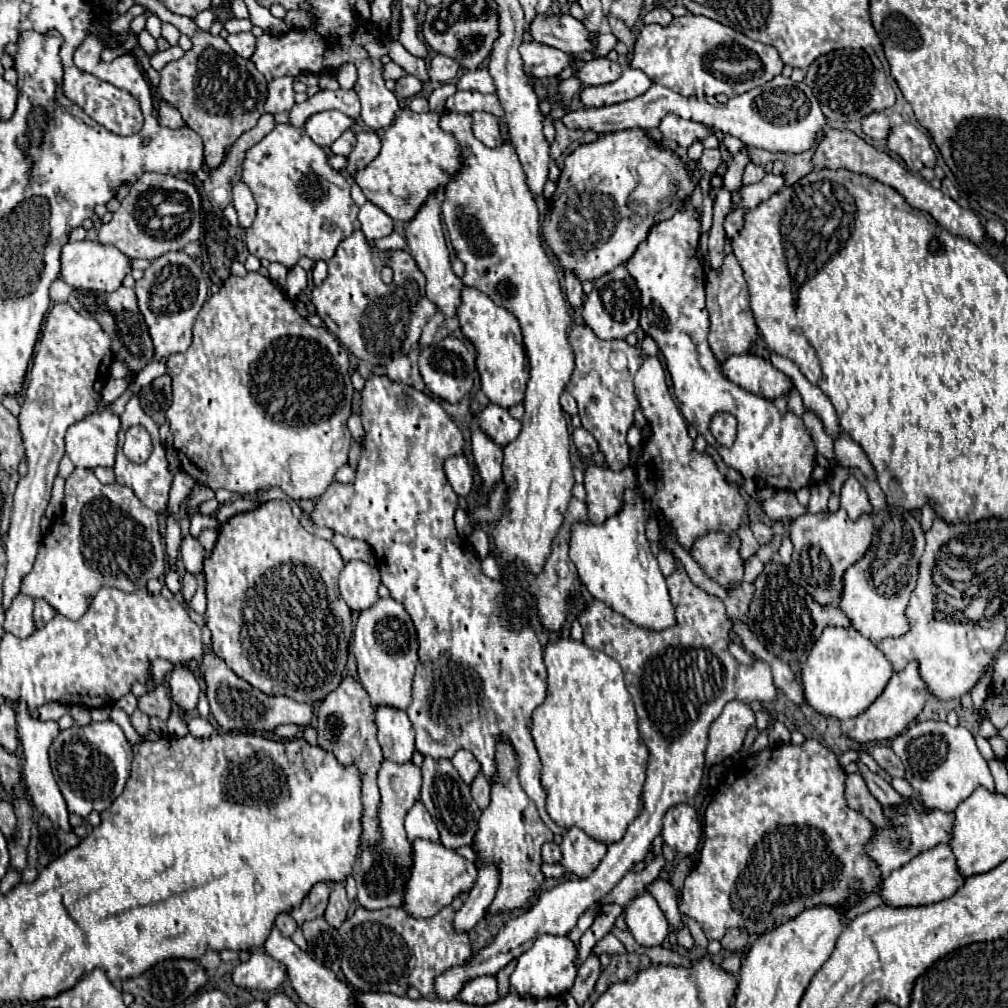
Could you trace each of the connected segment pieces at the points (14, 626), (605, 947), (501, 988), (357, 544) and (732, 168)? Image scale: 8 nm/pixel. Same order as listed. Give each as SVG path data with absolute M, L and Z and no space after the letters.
M16 594L14 602L6 610L6 620L4 620L2 628L18 638L30 636L36 630L32 612L34 612L34 600L26 594Z
M608 932L608 934L596 944L594 952L596 952L596 954L602 954L602 952L610 952L610 954L626 954L626 948L624 948L624 944L622 944L612 932Z
M510 962L510 964L506 964L506 966L496 974L496 978L498 978L498 994L500 994L502 998L510 992L510 974L512 974L514 966L516 966L516 962Z
M334 534L332 544L336 546L336 550L338 550L340 556L344 558L344 562L364 560L364 562L376 566L376 556L374 556L374 552L370 550L370 546L366 546L366 542L362 542L362 540L350 540L350 538L342 536L342 534Z
M742 148L734 158L732 158L732 164L728 164L728 170L724 174L724 188L728 192L736 192L740 186L742 186L742 172L744 172L744 166L750 162L748 158L748 150Z

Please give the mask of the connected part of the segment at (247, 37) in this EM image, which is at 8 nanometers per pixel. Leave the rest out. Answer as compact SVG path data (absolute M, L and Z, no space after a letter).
M238 32L238 34L228 36L228 44L242 58L250 58L254 54L254 48L256 48L256 38L252 32Z

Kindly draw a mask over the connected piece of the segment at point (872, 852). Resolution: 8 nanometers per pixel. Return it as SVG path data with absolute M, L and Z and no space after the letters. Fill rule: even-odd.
M904 800L900 806L882 806L882 812L890 820L890 828L882 830L876 828L872 840L866 844L866 854L872 862L876 862L882 878L886 878L890 872L906 866L912 858L918 854L932 850L938 844L948 844L952 838L954 828L954 812L942 812L942 810L916 810L910 800Z

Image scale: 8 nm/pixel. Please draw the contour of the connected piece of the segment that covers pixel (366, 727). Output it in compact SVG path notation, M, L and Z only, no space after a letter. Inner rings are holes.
M344 676L340 686L332 690L316 708L316 732L318 732L318 746L338 758L342 766L354 764L360 772L362 780L362 836L360 836L360 850L378 846L378 802L380 792L376 784L376 776L380 764L384 760L382 748L376 740L376 722L374 722L374 708L364 686L358 682L358 676Z

